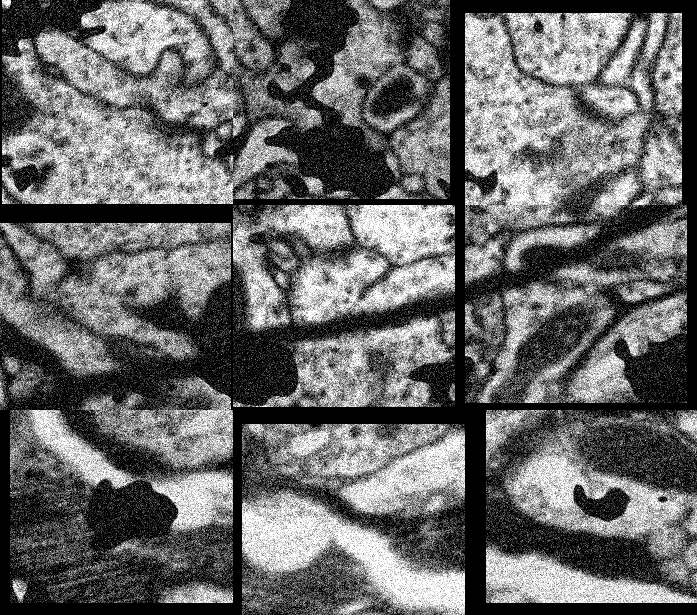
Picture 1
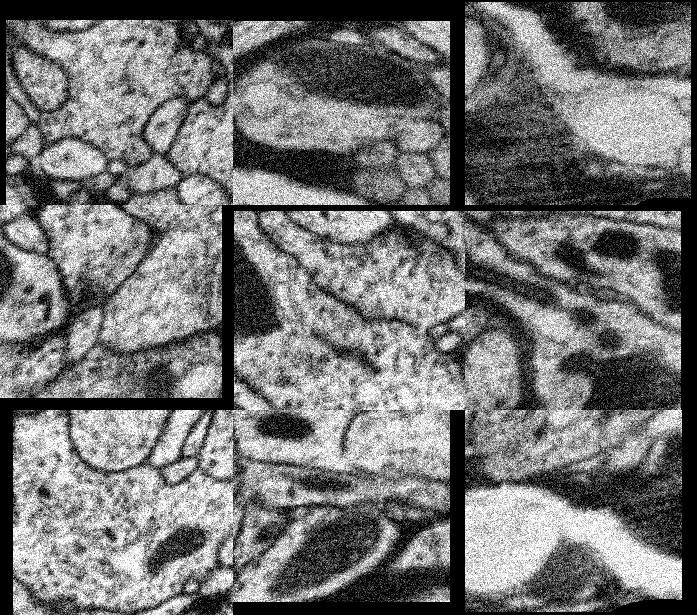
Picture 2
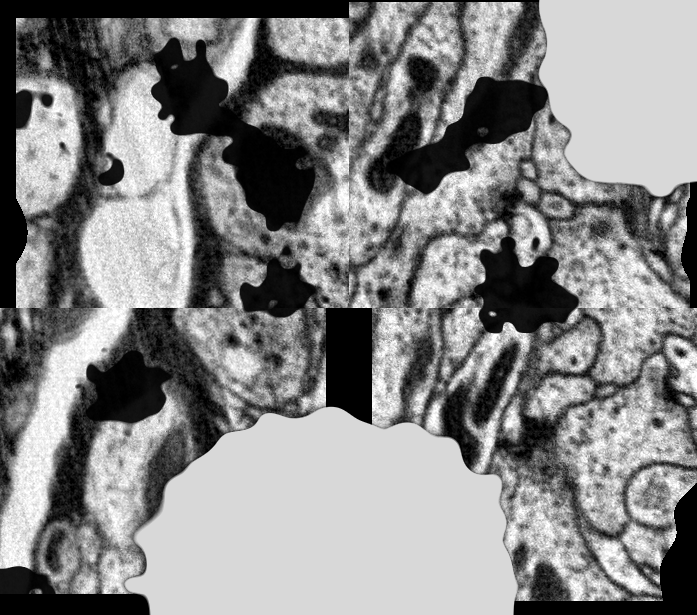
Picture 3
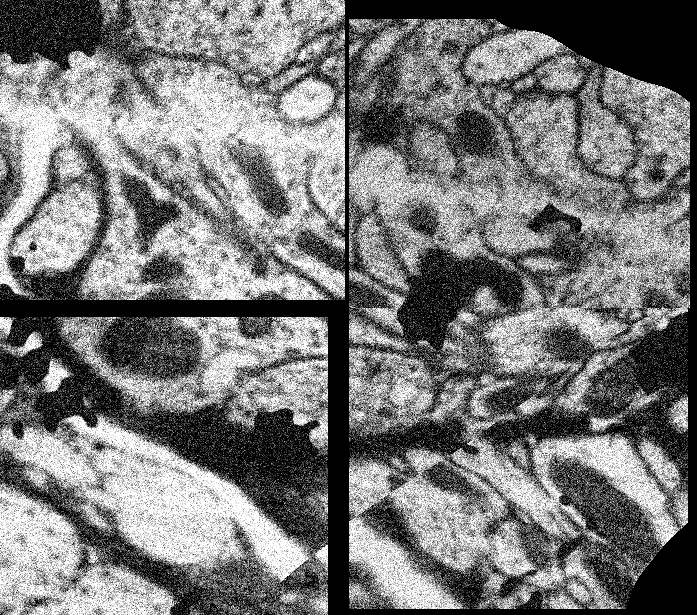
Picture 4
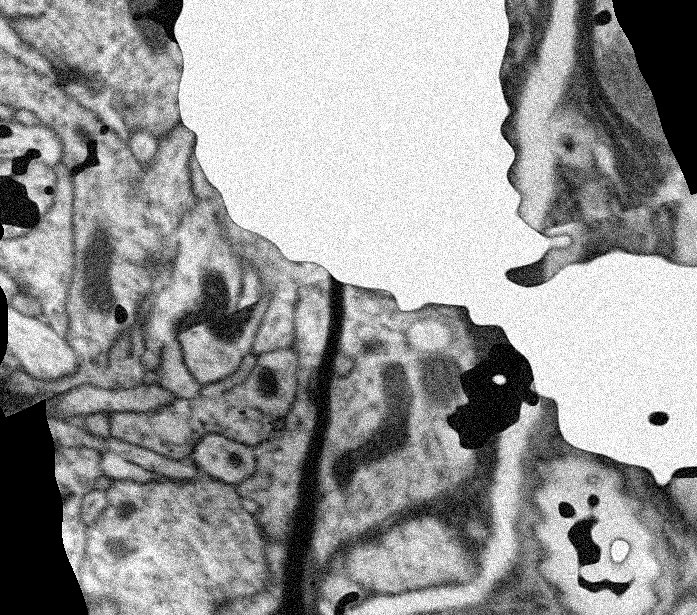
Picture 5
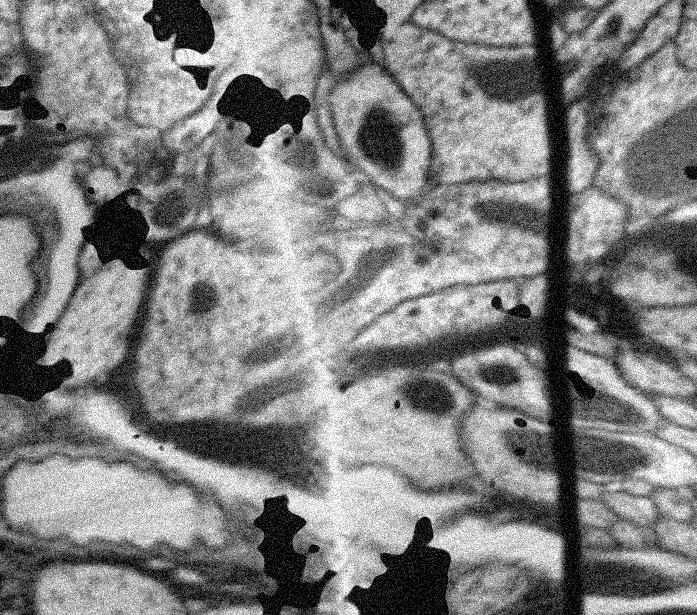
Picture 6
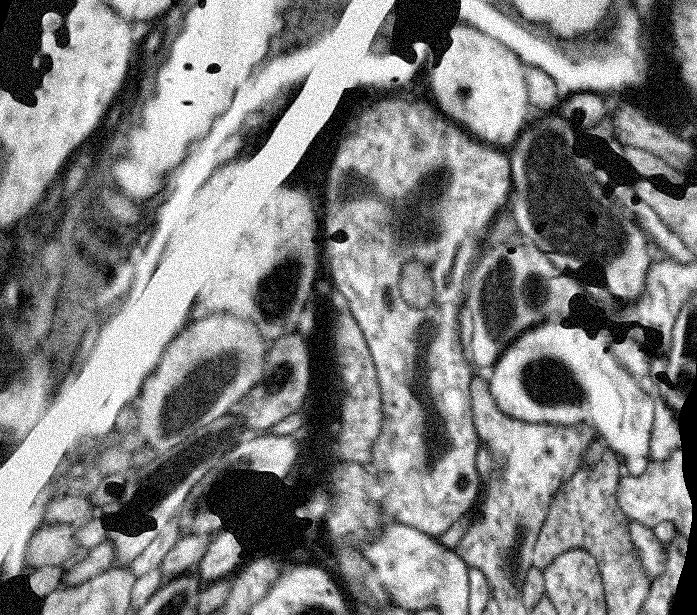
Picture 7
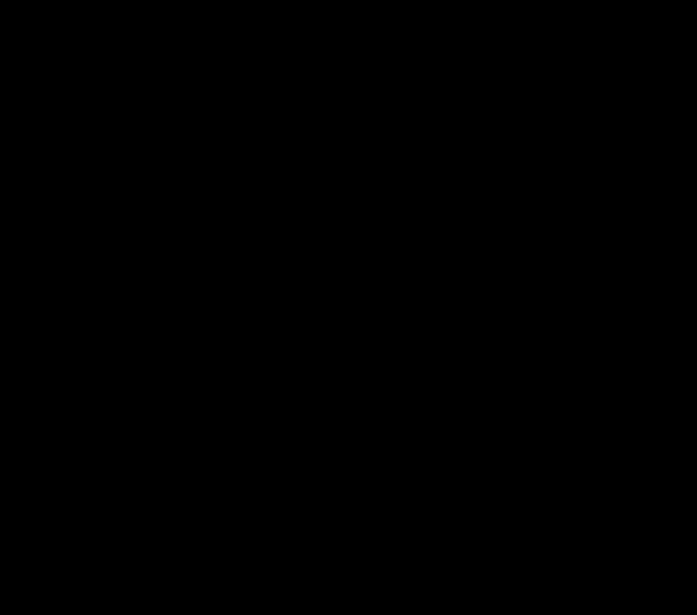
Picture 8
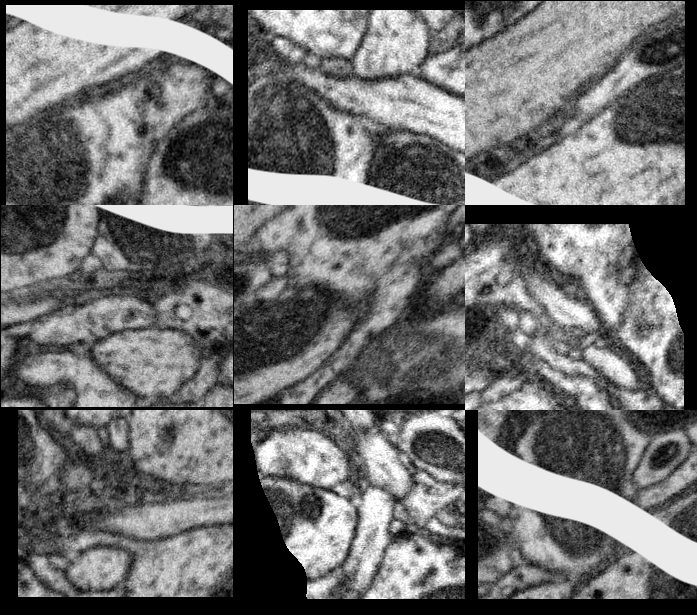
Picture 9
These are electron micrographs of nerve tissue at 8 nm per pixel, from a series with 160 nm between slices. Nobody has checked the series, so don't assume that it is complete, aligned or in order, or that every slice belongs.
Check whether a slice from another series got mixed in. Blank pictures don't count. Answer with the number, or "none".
9

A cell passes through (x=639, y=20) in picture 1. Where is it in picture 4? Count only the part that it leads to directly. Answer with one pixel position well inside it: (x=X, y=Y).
(x=673, y=107)

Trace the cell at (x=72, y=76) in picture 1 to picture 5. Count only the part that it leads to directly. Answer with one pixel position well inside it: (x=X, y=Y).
(x=169, y=544)

